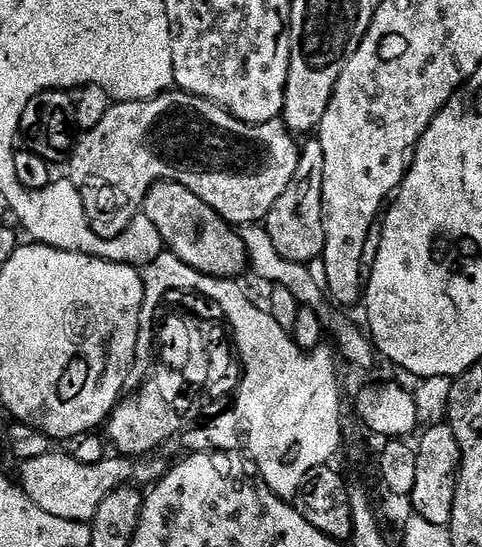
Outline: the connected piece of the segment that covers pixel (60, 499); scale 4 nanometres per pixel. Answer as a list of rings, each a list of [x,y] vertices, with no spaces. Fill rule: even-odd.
[[[49,452],[46,456],[34,456],[34,460],[20,462],[20,478],[18,485],[24,495],[42,512],[50,512],[50,516],[62,516],[62,520],[91,523],[98,512],[98,504],[110,496],[110,492],[119,486],[129,484],[155,484],[168,473],[170,462],[160,456],[144,456],[137,460],[132,456],[105,456],[98,464],[82,464],[72,458],[71,453],[56,454]]]

